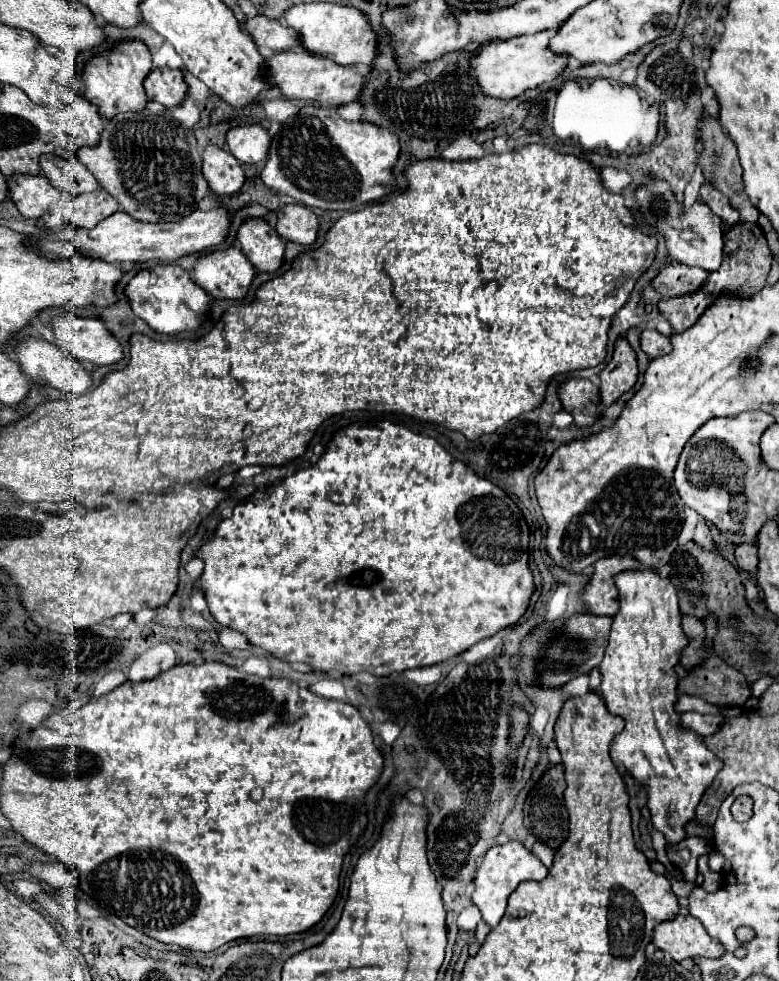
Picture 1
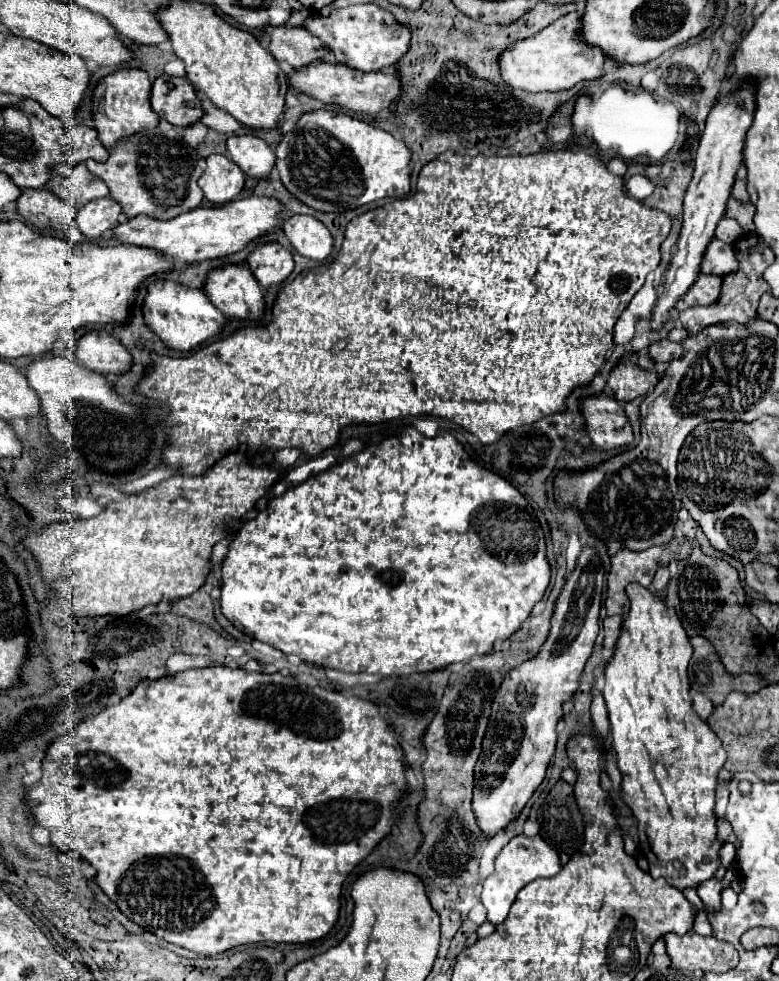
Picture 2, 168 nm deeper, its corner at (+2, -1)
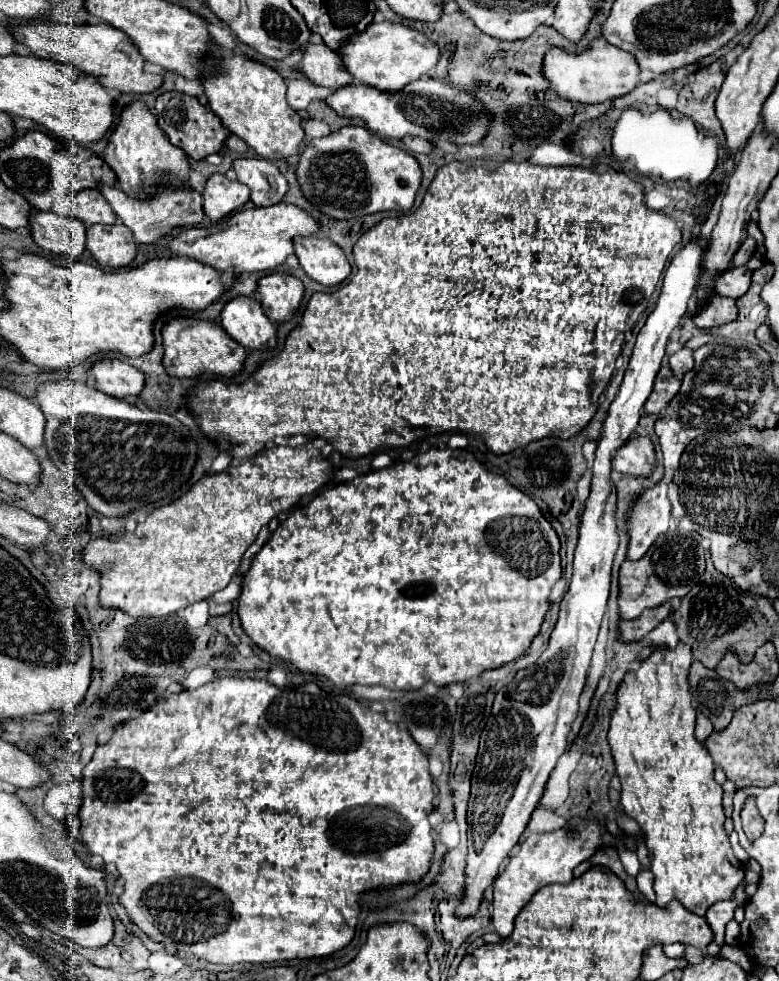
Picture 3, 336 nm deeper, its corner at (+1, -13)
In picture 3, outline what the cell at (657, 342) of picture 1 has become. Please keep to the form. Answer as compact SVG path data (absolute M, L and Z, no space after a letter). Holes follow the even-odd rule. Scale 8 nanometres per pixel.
M681 348L679 352L671 354L671 356L669 356L669 366L671 366L675 378L681 380L685 372L693 370L693 356L691 356L691 350L689 350L689 348Z

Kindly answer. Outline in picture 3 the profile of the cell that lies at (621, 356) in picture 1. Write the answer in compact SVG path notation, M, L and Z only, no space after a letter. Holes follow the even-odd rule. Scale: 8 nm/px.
M661 366L659 374L655 378L655 384L653 384L653 392L651 392L651 396L647 398L647 402L643 406L645 412L659 414L669 404L669 400L677 394L679 386L681 386L681 382L675 380L671 368L669 366Z

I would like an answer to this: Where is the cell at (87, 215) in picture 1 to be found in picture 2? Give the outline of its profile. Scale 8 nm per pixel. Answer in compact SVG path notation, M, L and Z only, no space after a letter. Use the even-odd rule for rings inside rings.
M98 198L78 210L78 226L86 238L100 238L110 232L120 220L120 206L112 198Z

